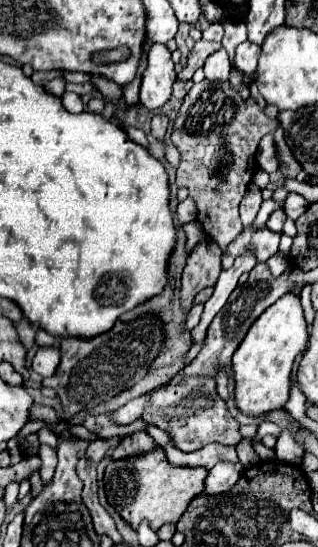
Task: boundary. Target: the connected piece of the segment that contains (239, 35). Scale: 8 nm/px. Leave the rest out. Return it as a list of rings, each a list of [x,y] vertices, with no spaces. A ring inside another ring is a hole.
[[[229,20],[223,24],[223,27],[224,36],[221,43],[229,53],[232,69],[237,73],[242,73],[234,67],[233,59],[236,46],[248,38],[246,24],[240,21]]]

